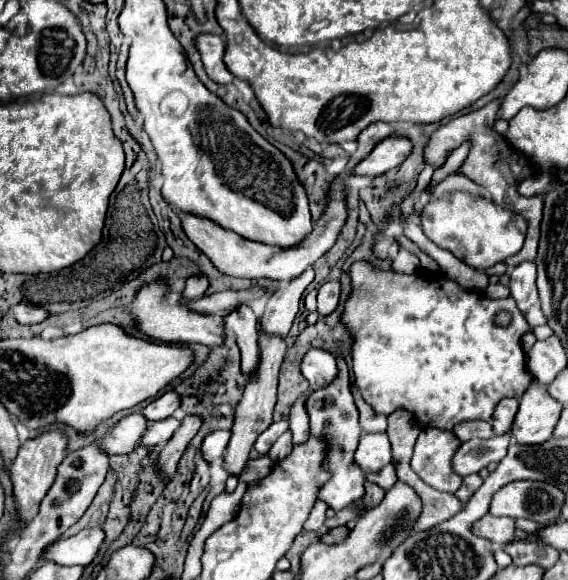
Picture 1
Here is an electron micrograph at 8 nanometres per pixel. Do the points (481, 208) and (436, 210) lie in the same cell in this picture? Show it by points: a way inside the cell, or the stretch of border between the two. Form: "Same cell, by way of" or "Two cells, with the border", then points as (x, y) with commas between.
Same cell, by way of (459, 215)

